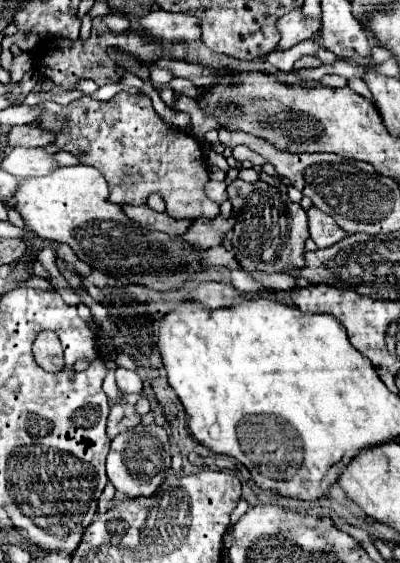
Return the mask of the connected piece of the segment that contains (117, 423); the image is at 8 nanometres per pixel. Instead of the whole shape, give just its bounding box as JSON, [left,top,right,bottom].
[107,403,141,439]

